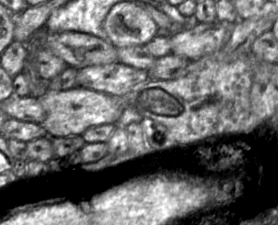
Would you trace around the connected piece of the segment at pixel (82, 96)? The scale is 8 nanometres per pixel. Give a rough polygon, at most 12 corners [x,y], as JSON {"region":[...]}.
{"region":[[83,87],[38,97],[49,137],[117,124],[121,96]]}

